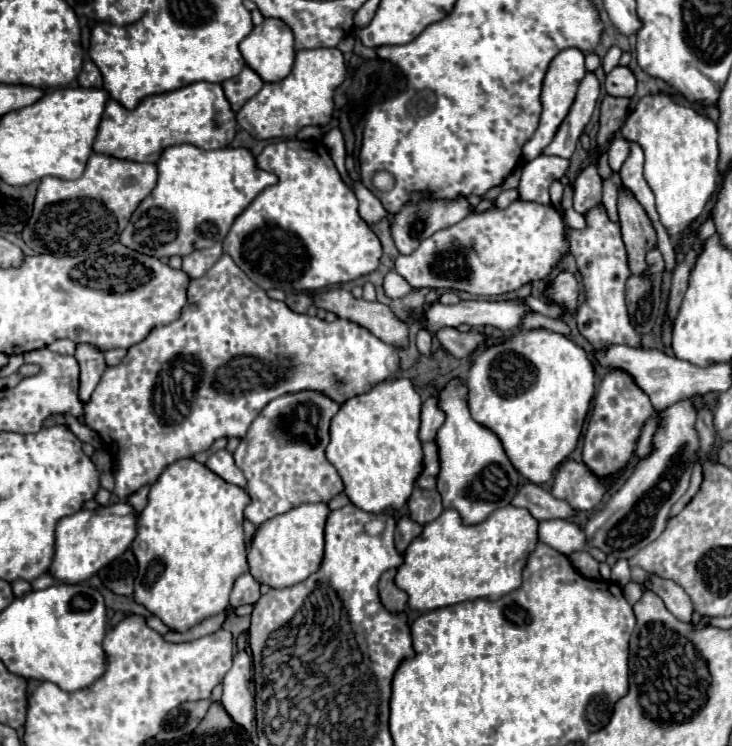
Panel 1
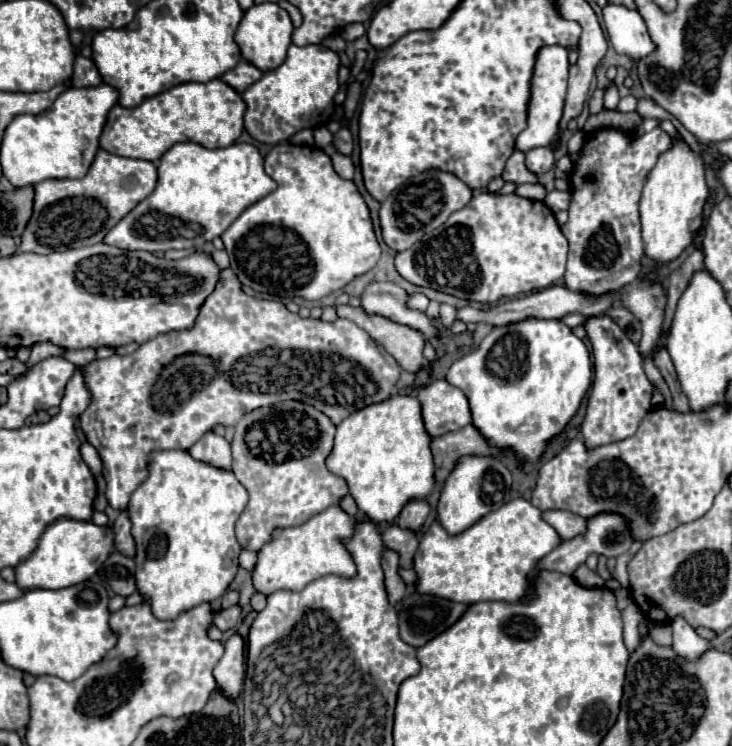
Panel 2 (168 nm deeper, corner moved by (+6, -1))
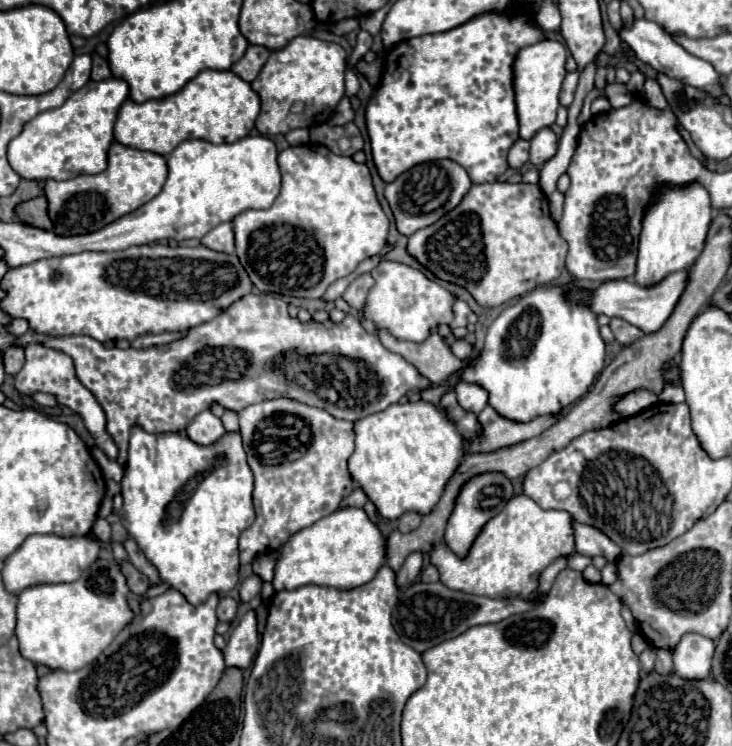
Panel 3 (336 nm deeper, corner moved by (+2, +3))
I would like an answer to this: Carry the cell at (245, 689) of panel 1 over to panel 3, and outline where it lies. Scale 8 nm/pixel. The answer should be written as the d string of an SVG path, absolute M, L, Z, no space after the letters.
M248 611L244 619L238 623L238 627L232 631L224 647L226 667L240 667L242 671L248 669L256 655L256 649L258 649L256 617L254 617L254 611Z

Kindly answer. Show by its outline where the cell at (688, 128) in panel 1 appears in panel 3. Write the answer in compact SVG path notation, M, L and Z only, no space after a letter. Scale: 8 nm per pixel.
M688 183L688 187L660 187L660 199L656 199L656 203L648 207L648 215L644 215L638 245L636 283L654 285L674 271L688 269L704 249L710 221L710 195L702 183Z

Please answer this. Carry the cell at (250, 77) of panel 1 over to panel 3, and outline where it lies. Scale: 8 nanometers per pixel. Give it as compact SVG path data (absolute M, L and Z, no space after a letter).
M250 45L248 51L244 53L244 57L240 61L236 61L230 71L236 73L240 79L244 81L254 81L256 75L260 73L260 69L264 67L264 63L268 61L270 51L266 47L258 47L258 45Z

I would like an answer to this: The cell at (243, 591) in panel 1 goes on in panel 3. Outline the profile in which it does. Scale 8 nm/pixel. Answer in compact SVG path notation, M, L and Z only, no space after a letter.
M228 595L228 597L222 597L220 603L218 603L218 619L232 623L232 619L234 619L234 615L236 615L236 609L238 609L236 599L232 599L230 595Z

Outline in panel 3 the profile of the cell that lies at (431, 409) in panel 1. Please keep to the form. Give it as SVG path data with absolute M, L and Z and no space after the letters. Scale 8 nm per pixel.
M458 383L456 385L456 399L458 399L460 407L464 407L464 411L472 411L478 415L488 403L488 393L478 385Z

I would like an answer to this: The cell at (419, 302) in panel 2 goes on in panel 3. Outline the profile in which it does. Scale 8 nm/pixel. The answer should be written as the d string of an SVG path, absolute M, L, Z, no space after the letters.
M382 261L374 271L372 277L376 279L376 285L372 287L366 307L362 315L370 321L374 321L376 327L388 329L394 337L404 341L424 341L432 327L438 327L440 323L452 321L452 303L454 297L440 287L438 283L426 279L420 271L392 261Z

